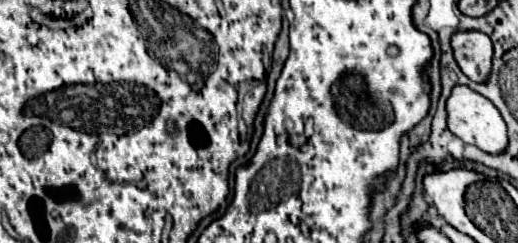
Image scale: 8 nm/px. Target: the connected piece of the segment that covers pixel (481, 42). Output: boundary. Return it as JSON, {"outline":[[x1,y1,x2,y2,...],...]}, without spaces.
{"outline":[[457,31,451,45,461,71,475,83,487,83,493,59,493,41,479,31]]}

